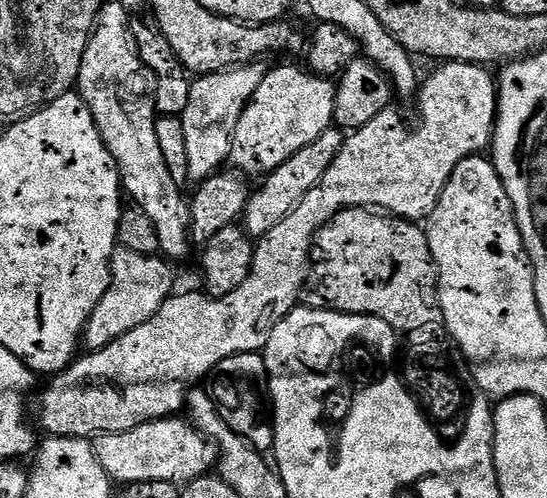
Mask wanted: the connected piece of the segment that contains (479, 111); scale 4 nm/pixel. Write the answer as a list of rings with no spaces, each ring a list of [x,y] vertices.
[[[448,61],[439,64],[437,67],[439,69],[436,70],[427,81],[425,78],[425,80],[421,82],[420,88],[416,94],[416,100],[418,100],[418,122],[416,122],[414,126],[410,126],[409,123],[397,113],[397,108],[391,107],[384,111],[380,111],[380,115],[376,115],[376,119],[370,120],[369,123],[364,123],[364,127],[353,130],[353,132],[343,140],[340,151],[336,155],[336,159],[332,159],[332,167],[328,167],[328,171],[324,171],[320,183],[316,183],[316,187],[312,187],[312,191],[308,191],[308,195],[304,195],[304,199],[300,199],[300,203],[294,210],[288,215],[284,215],[284,219],[280,219],[280,223],[276,223],[276,227],[272,227],[272,231],[268,231],[268,235],[257,238],[250,274],[248,275],[248,279],[244,279],[244,283],[240,283],[240,287],[236,287],[236,291],[232,291],[223,297],[211,297],[202,291],[199,291],[199,293],[182,294],[179,292],[177,295],[172,295],[162,304],[160,311],[156,311],[156,315],[152,315],[152,319],[148,319],[148,323],[140,323],[140,327],[128,331],[128,335],[120,335],[120,339],[108,343],[108,347],[87,352],[85,354],[87,357],[79,356],[77,359],[71,361],[70,366],[62,370],[61,373],[53,374],[53,376],[49,378],[50,386],[42,393],[43,431],[41,429],[41,432],[52,437],[66,436],[93,439],[100,433],[123,433],[124,431],[132,431],[132,427],[140,427],[149,421],[160,421],[164,417],[172,417],[181,414],[186,403],[187,393],[199,383],[205,382],[210,374],[213,373],[214,368],[220,363],[224,363],[224,359],[228,359],[237,353],[262,353],[263,350],[265,350],[268,339],[276,327],[276,323],[283,321],[283,319],[299,304],[302,290],[306,287],[306,279],[310,275],[310,250],[314,248],[314,236],[317,235],[319,231],[322,230],[322,226],[328,224],[339,211],[342,209],[392,211],[393,216],[400,217],[403,221],[413,221],[415,223],[425,222],[432,215],[434,208],[440,203],[440,195],[444,191],[444,187],[448,183],[452,171],[456,171],[458,164],[469,157],[485,154],[487,150],[491,148],[494,139],[494,121],[498,117],[498,83],[495,74],[490,74],[493,72],[491,72],[487,66],[473,65],[467,61]]]

